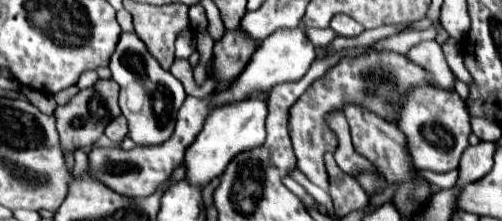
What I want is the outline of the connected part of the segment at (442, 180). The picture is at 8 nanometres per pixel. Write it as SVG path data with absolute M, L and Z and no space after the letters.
M452 169L452 171L448 171L448 173L434 173L434 171L430 170L417 170L416 176L430 181L430 183L432 183L434 187L438 187L438 189L450 189L450 187L456 185L458 171Z

